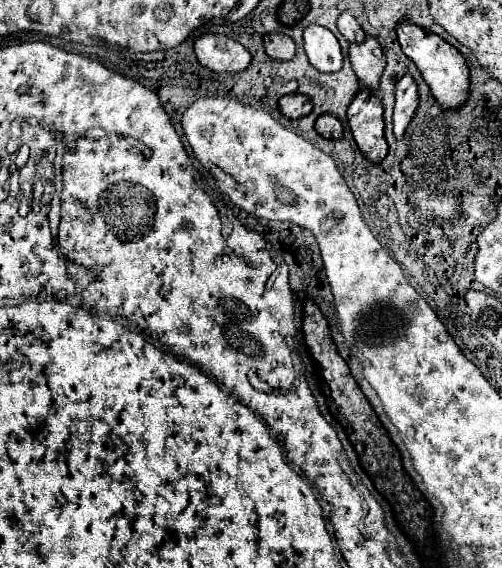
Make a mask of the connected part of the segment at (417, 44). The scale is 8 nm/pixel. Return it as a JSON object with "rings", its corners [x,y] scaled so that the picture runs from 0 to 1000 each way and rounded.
{"rings":[[[799,40],[791,48],[791,69],[803,86],[803,93],[827,111],[827,118],[839,125],[839,136],[855,150],[859,167],[875,181],[878,192],[906,192],[918,188],[930,178],[930,160],[934,160],[934,121],[922,104],[922,97],[898,83],[890,72],[878,65],[823,44],[823,40]]]}

